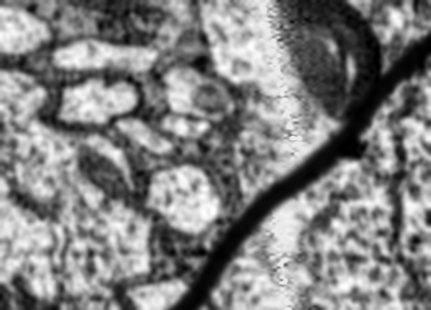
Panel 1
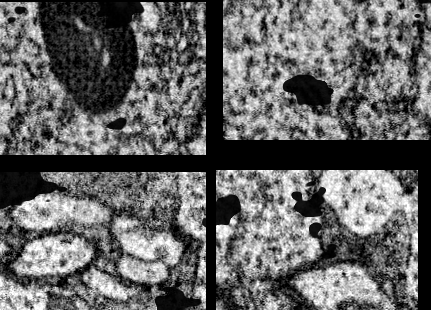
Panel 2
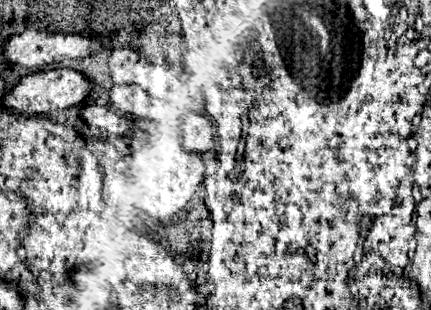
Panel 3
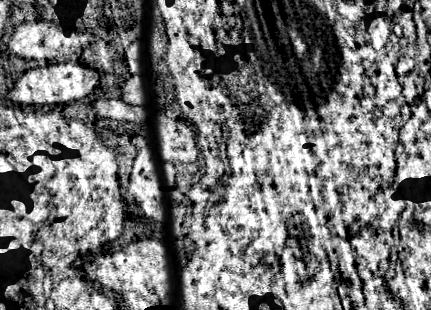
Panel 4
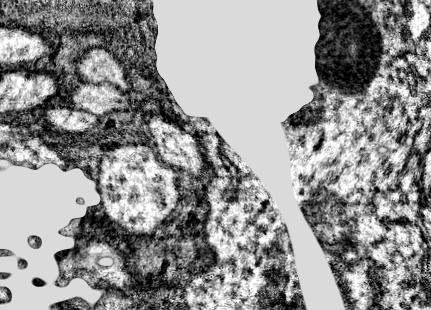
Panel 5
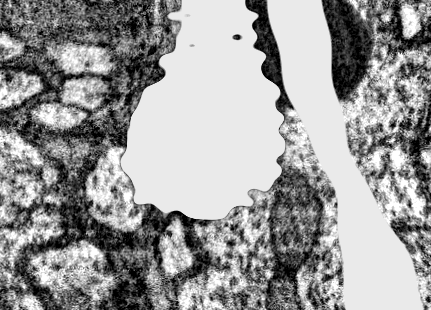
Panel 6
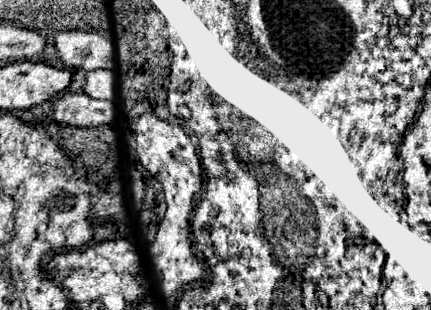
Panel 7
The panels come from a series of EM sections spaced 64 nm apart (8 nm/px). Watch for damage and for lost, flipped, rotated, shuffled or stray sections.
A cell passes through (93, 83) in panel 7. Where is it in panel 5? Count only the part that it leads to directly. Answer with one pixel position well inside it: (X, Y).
(100, 100)

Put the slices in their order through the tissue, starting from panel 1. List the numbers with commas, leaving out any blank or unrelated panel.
1, 2, 3, 4, 5, 6, 7

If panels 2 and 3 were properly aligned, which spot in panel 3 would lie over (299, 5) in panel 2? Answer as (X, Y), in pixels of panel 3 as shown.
(296, 168)

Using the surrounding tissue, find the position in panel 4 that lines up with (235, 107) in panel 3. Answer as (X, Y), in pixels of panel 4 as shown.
(212, 115)

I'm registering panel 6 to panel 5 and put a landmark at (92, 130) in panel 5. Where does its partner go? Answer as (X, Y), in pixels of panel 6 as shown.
(86, 127)

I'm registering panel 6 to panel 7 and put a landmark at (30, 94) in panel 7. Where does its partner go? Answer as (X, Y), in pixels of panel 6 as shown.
(0, 97)

